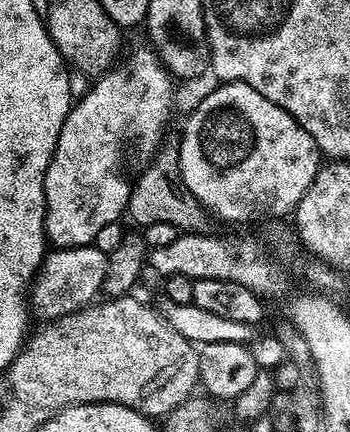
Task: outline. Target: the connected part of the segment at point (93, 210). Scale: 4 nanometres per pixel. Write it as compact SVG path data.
M135 48L125 56L110 70L102 73L96 79L99 81L96 84L94 81L88 87L86 94L72 103L61 126L49 170L45 170L43 175L47 238L55 248L86 248L94 245L98 232L105 226L116 223L120 219L119 215L122 217L127 211L132 186L132 181L127 180L127 172L131 178L138 177L143 169L150 166L164 143L163 127L171 120L176 81L164 67L158 51Z

